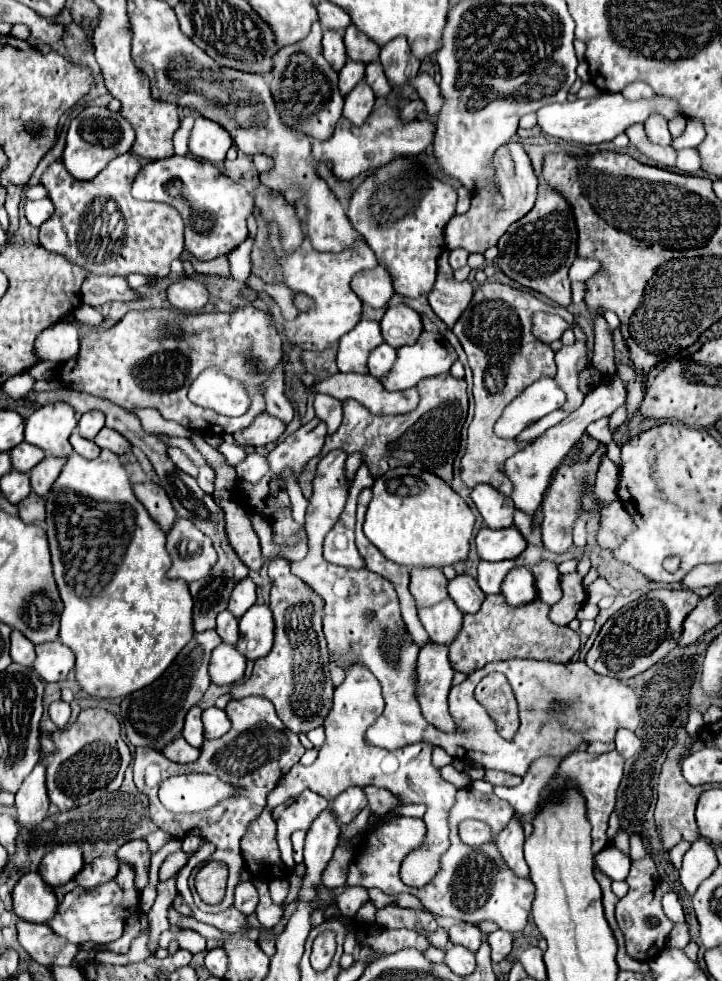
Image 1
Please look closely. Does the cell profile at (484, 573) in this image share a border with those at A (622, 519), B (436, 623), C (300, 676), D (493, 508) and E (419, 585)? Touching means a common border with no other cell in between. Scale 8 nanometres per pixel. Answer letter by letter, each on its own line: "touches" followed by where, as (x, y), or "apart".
A: apart
B: apart
C: apart
D: apart
E: apart

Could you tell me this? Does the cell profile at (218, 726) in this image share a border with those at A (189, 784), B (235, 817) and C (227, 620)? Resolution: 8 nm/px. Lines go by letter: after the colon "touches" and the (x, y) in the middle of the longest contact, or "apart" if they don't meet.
A: apart
B: touches (227, 732)
C: apart

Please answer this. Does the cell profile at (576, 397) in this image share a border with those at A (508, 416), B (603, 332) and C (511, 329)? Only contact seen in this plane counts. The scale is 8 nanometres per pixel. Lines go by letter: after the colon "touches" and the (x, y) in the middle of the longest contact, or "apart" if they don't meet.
A: touches (563, 390)
B: touches (589, 355)
C: touches (555, 364)

